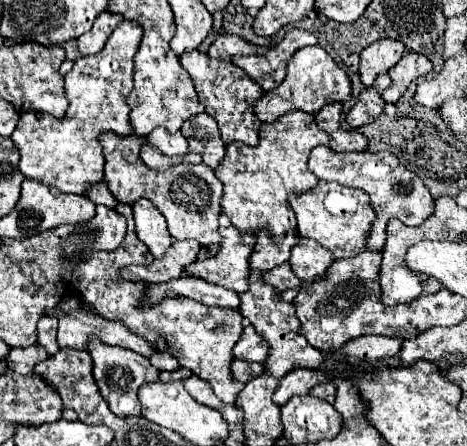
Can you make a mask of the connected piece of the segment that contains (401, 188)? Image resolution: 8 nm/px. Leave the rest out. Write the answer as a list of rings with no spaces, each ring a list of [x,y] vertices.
[[[318,146],[310,152],[308,170],[320,180],[362,188],[370,196],[370,204],[378,220],[372,224],[368,250],[382,250],[386,240],[386,224],[390,218],[398,218],[406,226],[420,226],[434,212],[434,198],[430,196],[428,188],[414,172],[406,170],[392,152],[334,152],[328,146]]]

